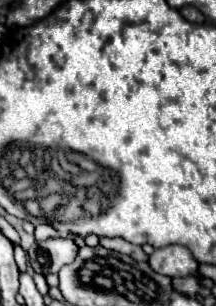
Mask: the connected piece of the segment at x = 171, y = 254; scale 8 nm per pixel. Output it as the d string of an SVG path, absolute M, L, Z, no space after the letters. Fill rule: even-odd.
M165 246L165 248L157 248L149 256L149 266L157 274L173 278L173 276L195 274L197 260L191 256L191 262L189 262L189 250L183 246Z

